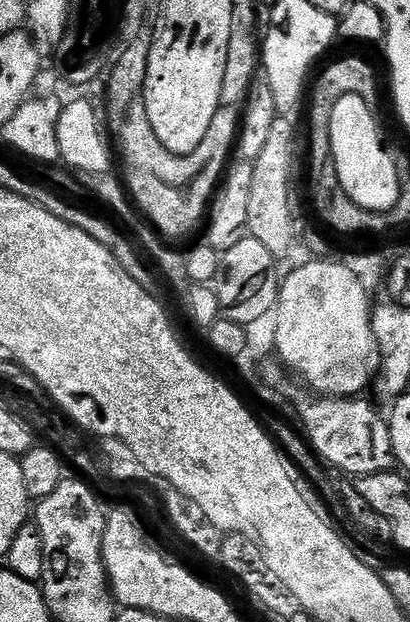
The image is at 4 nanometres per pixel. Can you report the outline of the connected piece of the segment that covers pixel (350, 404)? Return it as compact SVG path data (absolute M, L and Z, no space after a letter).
M361 396L313 400L317 402L311 403L305 410L307 441L322 463L328 464L334 471L342 470L352 476L382 473L381 464L371 462L371 432L378 411L365 400Z

